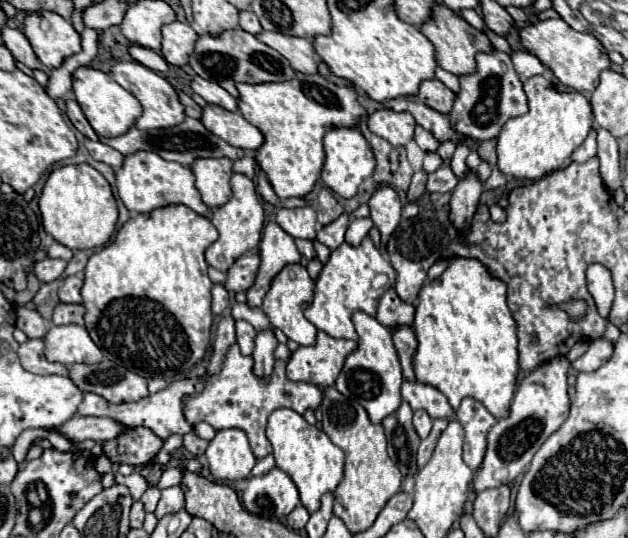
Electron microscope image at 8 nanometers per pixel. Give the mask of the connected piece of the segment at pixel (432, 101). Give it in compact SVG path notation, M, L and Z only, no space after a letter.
M425 80L419 88L417 98L419 98L419 102L427 104L429 108L433 108L441 114L449 114L451 106L455 102L455 94L439 80Z

